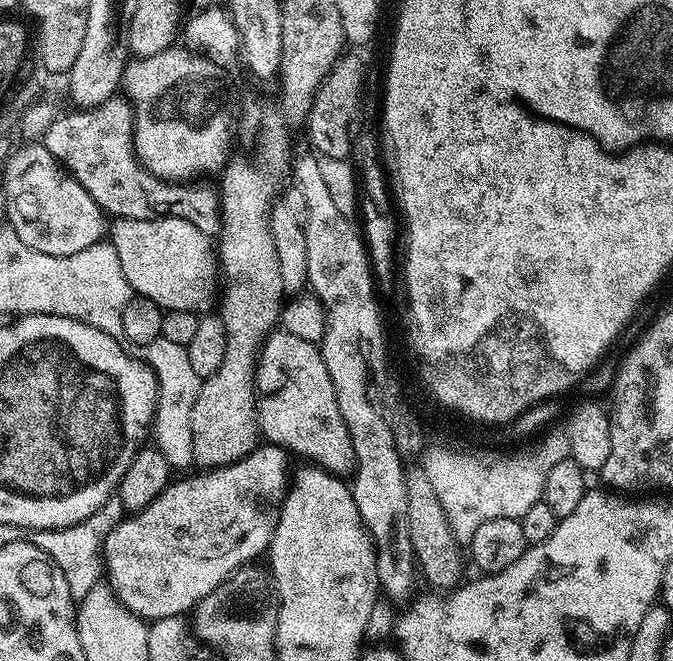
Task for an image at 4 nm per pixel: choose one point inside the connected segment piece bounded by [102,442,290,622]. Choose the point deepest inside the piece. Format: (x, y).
(160, 562)

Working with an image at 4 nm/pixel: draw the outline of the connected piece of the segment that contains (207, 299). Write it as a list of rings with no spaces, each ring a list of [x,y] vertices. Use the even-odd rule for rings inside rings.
[[[176,216],[160,217],[154,220],[117,217],[110,226],[110,242],[118,250],[122,272],[137,295],[150,298],[165,311],[190,310],[202,314],[211,309],[209,308],[211,304],[213,307],[218,290],[218,256],[211,237],[198,230],[193,223]]]

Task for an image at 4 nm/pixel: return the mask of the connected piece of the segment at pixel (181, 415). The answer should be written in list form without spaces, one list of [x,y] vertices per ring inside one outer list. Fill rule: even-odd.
[[[158,339],[143,345],[142,359],[156,373],[158,395],[154,421],[154,446],[166,458],[169,469],[193,467],[194,434],[190,430],[190,413],[194,410],[194,401],[198,399],[202,378],[192,368],[188,349],[174,342]]]

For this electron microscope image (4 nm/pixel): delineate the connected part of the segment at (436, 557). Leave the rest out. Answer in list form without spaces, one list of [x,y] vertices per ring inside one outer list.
[[[407,461],[404,464],[404,481],[406,482],[406,526],[408,527],[408,537],[412,543],[412,555],[418,565],[419,575],[421,577],[424,575],[436,587],[433,589],[451,590],[457,587],[462,580],[460,577],[461,545],[454,538],[446,522],[441,503],[438,502],[437,494],[434,493],[430,480],[426,478],[424,468],[417,461],[416,463]]]

